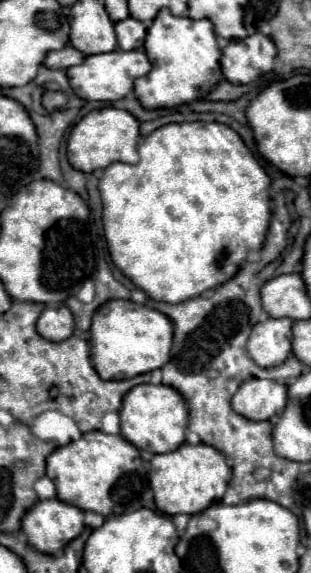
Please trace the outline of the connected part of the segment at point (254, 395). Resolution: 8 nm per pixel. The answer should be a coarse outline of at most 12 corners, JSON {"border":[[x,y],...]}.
{"border":[[250,379],[232,409],[252,421],[280,415],[286,385]]}

